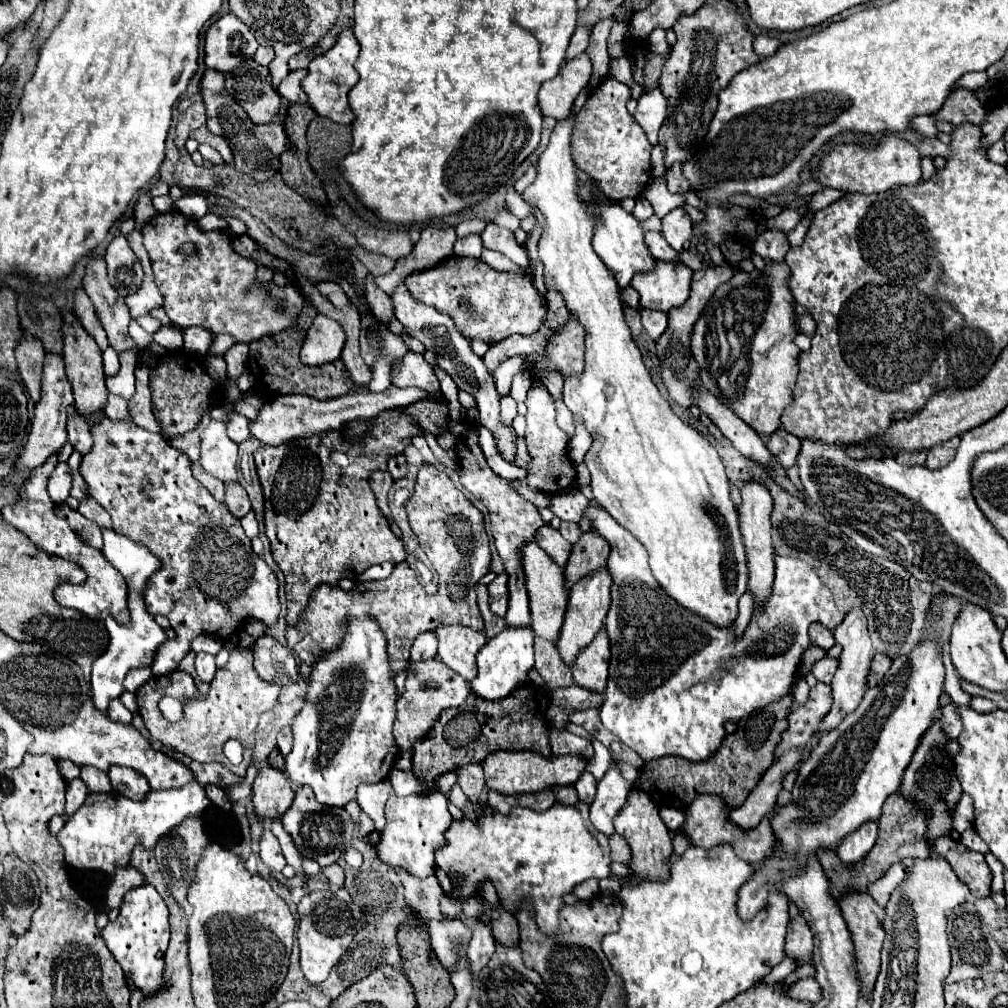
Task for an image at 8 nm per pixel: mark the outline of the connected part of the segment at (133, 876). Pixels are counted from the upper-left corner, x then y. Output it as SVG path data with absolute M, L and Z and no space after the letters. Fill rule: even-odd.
M125 868L125 870L119 870L113 884L107 888L107 898L105 898L105 906L99 910L99 912L107 912L107 910L113 910L113 908L119 908L123 896L141 886L143 884L143 876L135 870L135 868Z

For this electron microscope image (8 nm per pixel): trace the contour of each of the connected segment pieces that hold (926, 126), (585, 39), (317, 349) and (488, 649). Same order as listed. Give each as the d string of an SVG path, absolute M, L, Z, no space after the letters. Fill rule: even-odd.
M921 115L911 118L911 125L917 128L920 134L927 137L937 137L939 131L936 127L937 119L932 115Z
M579 26L573 34L573 38L571 38L569 48L567 48L567 60L585 52L587 46L589 46L589 40L591 40L591 28L589 26Z
M317 314L303 342L301 362L307 366L323 366L327 362L335 362L341 354L343 342L345 342L345 334L339 322L323 314Z
M505 628L499 636L491 638L477 654L477 676L469 682L471 692L483 700L507 698L515 688L523 686L527 672L533 668L533 630L531 628Z

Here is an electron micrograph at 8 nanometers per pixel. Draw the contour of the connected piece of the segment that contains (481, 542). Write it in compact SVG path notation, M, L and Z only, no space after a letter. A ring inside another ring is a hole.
M421 466L415 482L415 492L407 500L407 516L411 530L419 538L419 546L439 574L439 592L429 598L423 586L415 580L415 572L407 562L397 564L389 578L379 582L361 582L353 590L345 592L339 586L319 586L297 626L287 626L287 644L299 658L299 674L309 682L317 656L339 648L349 618L369 616L379 622L387 638L387 654L391 658L391 672L397 676L409 664L409 650L417 634L441 626L441 622L463 624L473 630L483 630L483 620L477 608L475 584L489 572L491 552L489 538L483 526L483 514L455 488L451 478L431 466ZM445 534L445 536L443 536ZM443 616L443 618L441 618Z

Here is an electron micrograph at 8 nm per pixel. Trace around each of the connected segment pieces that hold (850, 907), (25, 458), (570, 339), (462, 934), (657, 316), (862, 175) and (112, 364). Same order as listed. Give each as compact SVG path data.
M847 894L839 902L841 914L847 922L847 928L853 936L855 944L855 956L857 956L857 974L863 984L863 992L871 992L875 978L879 974L879 952L885 940L885 930L883 930L883 920L885 920L885 908L881 908L869 894Z
M45 354L45 368L43 368L43 388L41 388L41 400L35 406L35 416L29 432L29 440L25 448L21 450L15 472L27 472L37 466L41 466L51 454L55 454L65 442L67 442L67 432L65 432L65 422L67 422L67 408L73 405L71 382L65 374L65 364L62 356L55 354Z
M569 314L569 320L563 326L559 326L559 332L555 336L549 336L545 354L533 352L525 356L533 380L543 382L551 372L559 372L561 378L581 374L585 348L583 338L585 330L579 326L575 314Z
M443 920L429 922L431 946L443 966L451 966L459 956L465 954L467 944L471 940L471 928L459 920Z
M641 310L641 324L645 328L645 332L657 340L663 330L667 328L667 314L665 312L657 312L657 310Z
M885 136L883 142L873 148L861 148L855 144L835 146L817 166L815 178L829 188L859 194L879 194L895 186L917 186L921 182L921 156L913 144L893 136Z
M107 348L103 352L103 368L105 368L105 374L115 374L119 370L119 356L113 348Z

